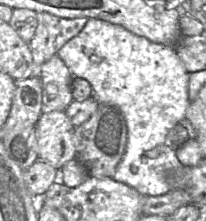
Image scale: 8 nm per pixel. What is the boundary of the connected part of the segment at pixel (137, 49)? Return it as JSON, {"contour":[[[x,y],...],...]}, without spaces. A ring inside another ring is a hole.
{"contour":[[[90,18],[81,32],[69,40],[57,54],[66,64],[74,77],[87,80],[92,86],[92,97],[98,104],[117,107],[125,116],[127,123],[127,145],[118,164],[113,179],[124,183],[143,196],[160,196],[171,191],[170,174],[183,165],[176,157],[176,150],[165,145],[168,132],[186,116],[189,106],[189,72],[175,52],[174,47],[151,42],[135,35],[124,27],[110,22]],[[162,146],[162,152],[156,159],[147,157],[147,151]]]}

